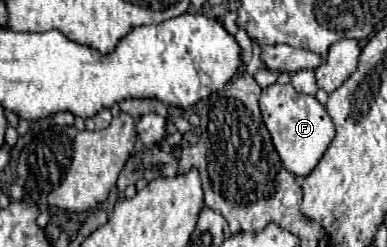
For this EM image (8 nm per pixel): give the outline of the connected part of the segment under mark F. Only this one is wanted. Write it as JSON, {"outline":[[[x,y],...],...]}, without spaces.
{"outline":[[[271,84],[259,98],[263,122],[273,138],[281,162],[295,176],[307,176],[335,138],[335,124],[315,96],[299,94],[291,84]]]}

